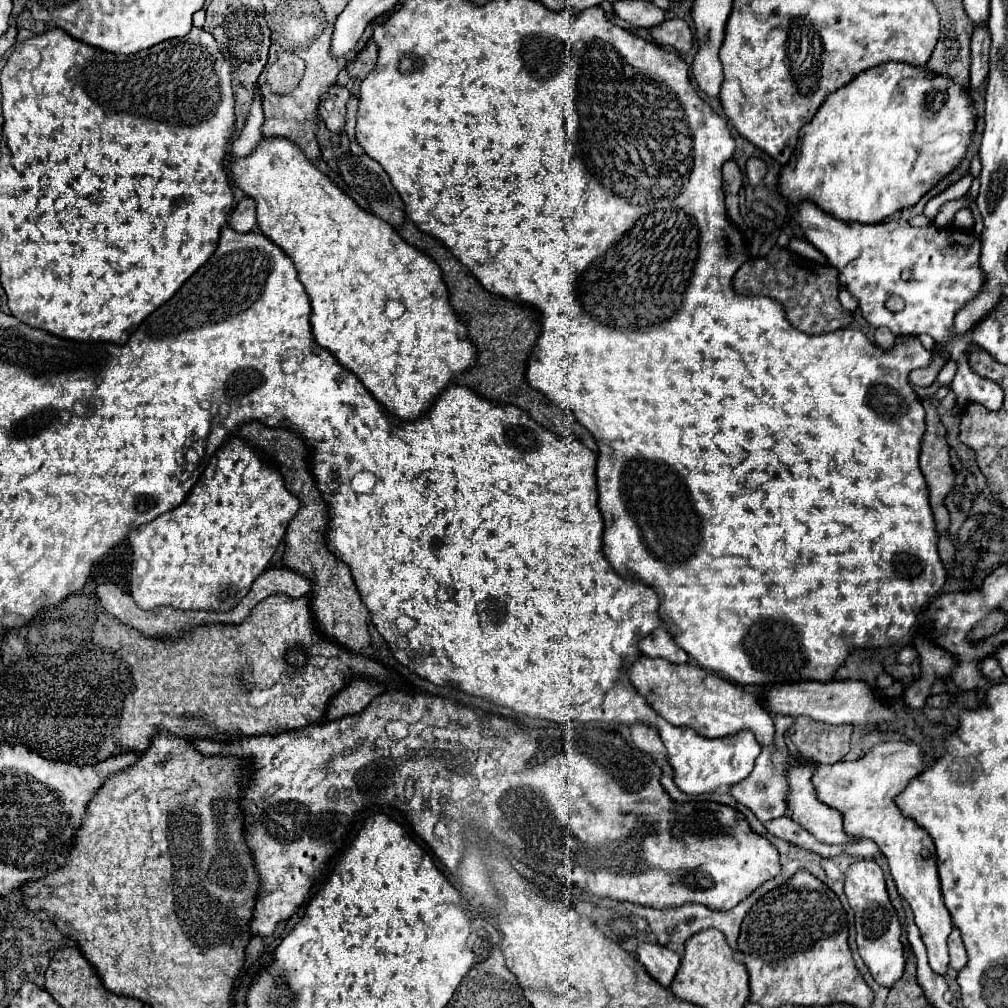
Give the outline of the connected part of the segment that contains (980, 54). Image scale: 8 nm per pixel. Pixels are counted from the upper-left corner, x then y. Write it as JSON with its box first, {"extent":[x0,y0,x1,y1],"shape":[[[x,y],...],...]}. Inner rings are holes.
{"extent":[971,27,989,89],"shape":[[[975,27],[971,37],[971,87],[979,89],[989,73],[989,31],[987,27]]]}

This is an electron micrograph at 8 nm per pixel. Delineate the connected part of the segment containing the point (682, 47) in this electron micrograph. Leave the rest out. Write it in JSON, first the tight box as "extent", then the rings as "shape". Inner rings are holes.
{"extent":[651,19,693,53],"shape":[[[667,19],[661,25],[651,27],[651,35],[661,45],[671,45],[681,53],[687,53],[693,47],[693,33],[683,19]]]}

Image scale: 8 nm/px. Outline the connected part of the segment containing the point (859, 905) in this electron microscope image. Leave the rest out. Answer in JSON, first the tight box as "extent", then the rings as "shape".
{"extent":[845,861,905,987],"shape":[[[857,861],[849,867],[845,877],[845,895],[849,899],[851,909],[855,911],[855,929],[857,929],[857,947],[859,955],[869,967],[873,979],[885,987],[893,987],[893,983],[903,975],[905,967],[905,951],[901,943],[901,923],[899,915],[891,905],[887,895],[885,877],[881,867],[875,861]]]}

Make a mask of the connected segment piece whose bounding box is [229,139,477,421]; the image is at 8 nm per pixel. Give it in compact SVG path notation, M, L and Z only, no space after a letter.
M265 139L265 141L261 141L257 145L257 149L249 157L233 161L229 165L229 173L231 173L231 179L235 181L235 185L241 187L249 197L255 199L255 203L257 203L257 223L259 223L261 233L265 233L275 245L279 245L285 251L285 255L289 255L291 261L295 263L299 281L303 283L305 293L309 295L309 301L311 301L311 331L313 331L315 341L321 347L329 349L335 355L335 359L345 369L349 369L353 375L357 375L361 379L361 383L373 393L373 397L381 405L385 405L395 417L399 417L401 421L417 421L417 419L421 419L431 409L435 399L449 385L455 383L457 375L461 375L467 369L471 369L475 365L475 361L477 361L477 347L475 347L475 343L469 337L469 327L457 315L453 305L449 303L449 291L445 287L445 281L443 281L443 275L441 275L441 269L437 267L437 263L433 263L433 259L429 259L425 253L421 253L415 247L407 245L389 223L385 223L377 215L371 215L371 213L363 211L349 195L345 195L341 189L337 189L329 181L329 177L325 173L321 173L319 169L315 169L309 163L305 153L293 141L287 141L287 139Z

